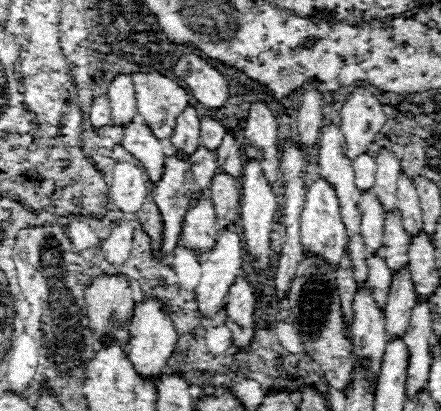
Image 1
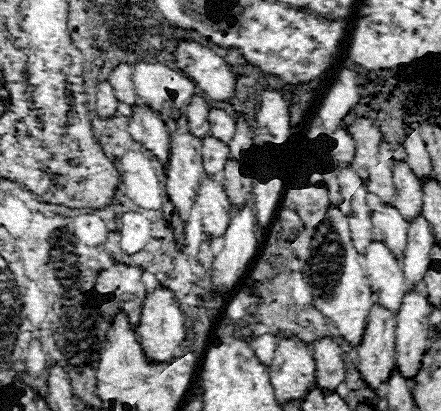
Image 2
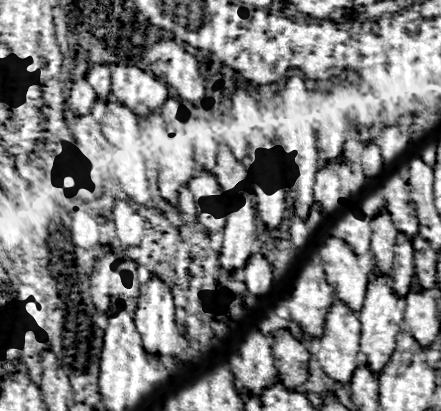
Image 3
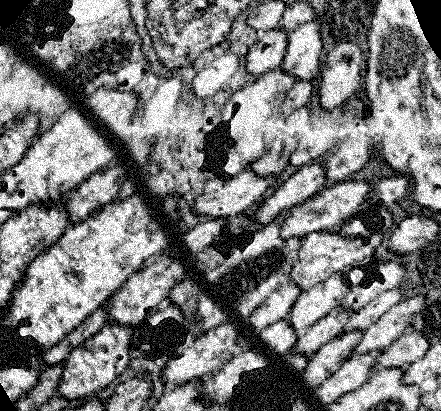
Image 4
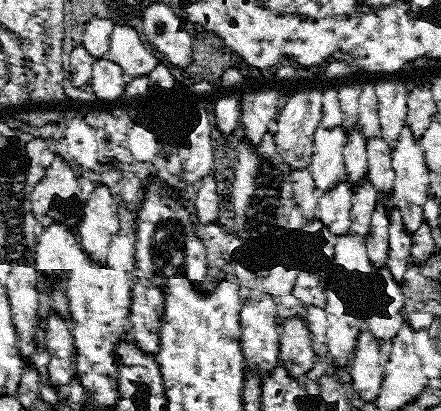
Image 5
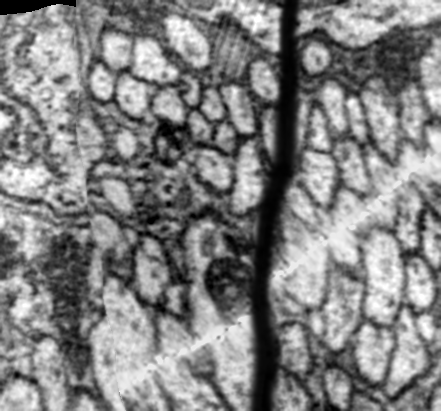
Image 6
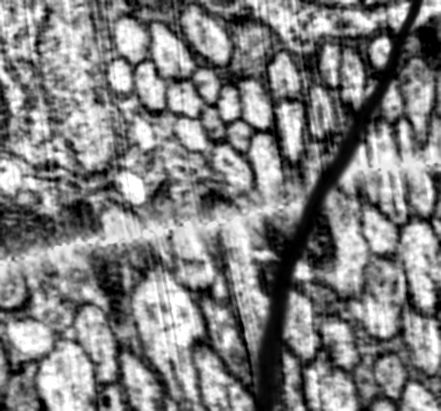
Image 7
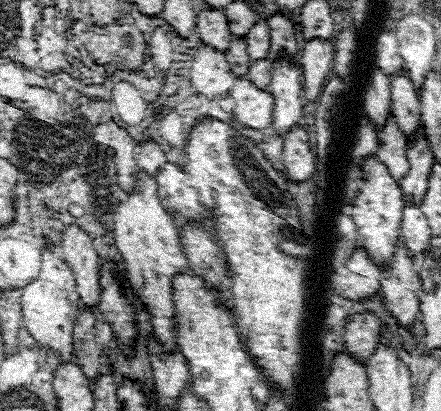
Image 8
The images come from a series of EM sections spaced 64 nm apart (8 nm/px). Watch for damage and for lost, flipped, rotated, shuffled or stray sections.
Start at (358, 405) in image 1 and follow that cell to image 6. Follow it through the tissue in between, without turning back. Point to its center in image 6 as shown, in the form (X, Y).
(344, 308)

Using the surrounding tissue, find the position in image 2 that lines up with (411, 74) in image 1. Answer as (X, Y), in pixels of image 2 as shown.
(387, 55)

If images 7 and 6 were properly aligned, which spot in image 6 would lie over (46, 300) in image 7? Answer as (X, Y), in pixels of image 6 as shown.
(3, 326)

